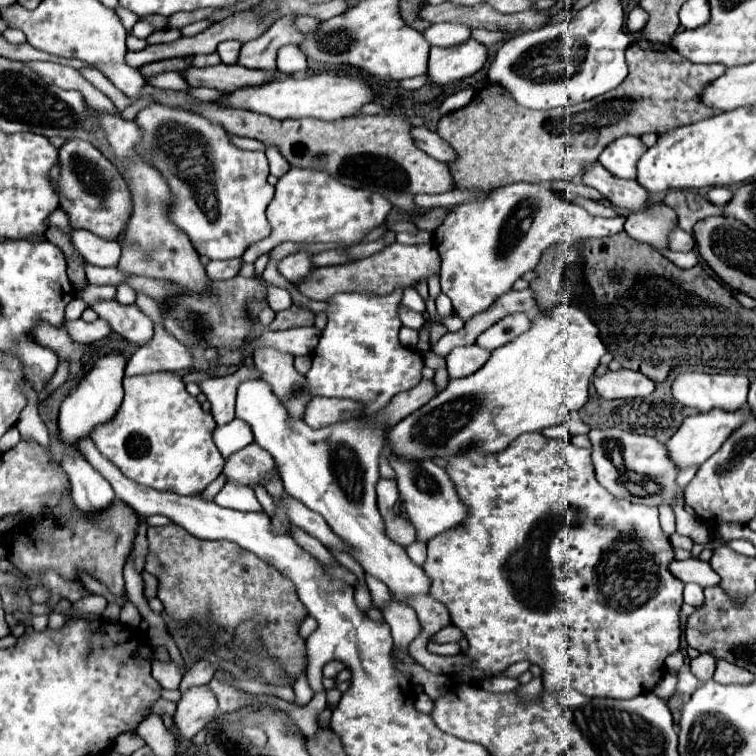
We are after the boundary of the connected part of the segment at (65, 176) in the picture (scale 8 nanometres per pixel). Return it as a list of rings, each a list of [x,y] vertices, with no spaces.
[[[81,139],[65,141],[59,149],[57,165],[49,171],[49,181],[55,187],[59,207],[67,213],[73,229],[85,229],[101,239],[117,241],[131,217],[133,203],[125,179],[99,149]]]

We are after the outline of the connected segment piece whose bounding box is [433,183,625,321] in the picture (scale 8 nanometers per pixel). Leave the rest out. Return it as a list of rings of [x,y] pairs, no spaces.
[[[511,183],[491,191],[479,201],[465,201],[447,211],[443,223],[433,233],[433,243],[441,255],[441,291],[453,301],[453,313],[463,321],[483,313],[497,297],[511,291],[513,283],[527,271],[533,271],[545,249],[551,245],[573,245],[587,239],[615,235],[623,229],[625,217],[593,217],[583,207],[563,199],[559,191],[541,183]]]

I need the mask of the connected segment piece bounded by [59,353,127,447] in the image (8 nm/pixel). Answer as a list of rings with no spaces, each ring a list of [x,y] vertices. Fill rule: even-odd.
[[[121,353],[99,357],[91,365],[91,371],[75,385],[73,391],[69,391],[69,395],[63,399],[61,409],[59,409],[59,437],[63,443],[75,447],[77,441],[89,435],[97,425],[111,421],[111,417],[117,413],[123,401],[121,379],[125,373],[125,365],[127,365],[127,359]]]

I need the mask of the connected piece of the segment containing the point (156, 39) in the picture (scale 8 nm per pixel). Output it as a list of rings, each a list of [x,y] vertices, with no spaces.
[[[165,29],[165,31],[157,31],[157,33],[151,33],[147,37],[149,45],[155,45],[155,43],[169,43],[169,41],[175,41],[181,37],[181,31],[179,29]]]

